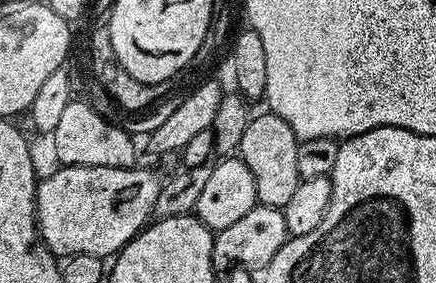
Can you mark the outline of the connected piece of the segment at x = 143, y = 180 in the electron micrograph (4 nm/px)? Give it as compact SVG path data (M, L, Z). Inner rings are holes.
M56 166L36 186L36 229L57 258L76 255L115 257L153 219L162 177L148 168L133 166Z

